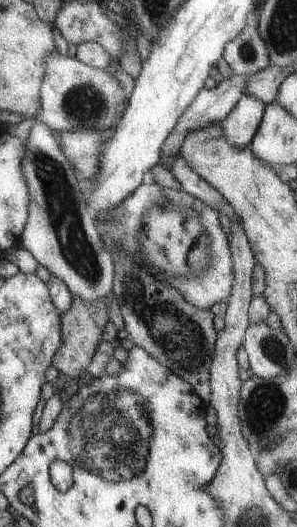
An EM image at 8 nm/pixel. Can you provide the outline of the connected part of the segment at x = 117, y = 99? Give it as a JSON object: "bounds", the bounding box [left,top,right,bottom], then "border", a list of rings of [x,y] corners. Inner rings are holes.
{"bounds":[37,54,127,132],"border":[[[50,54],[45,61],[44,79],[40,85],[41,110],[37,121],[51,129],[69,132],[72,130],[106,130],[118,123],[127,108],[124,89],[118,79],[108,71],[93,68],[78,58],[62,54]]]}

